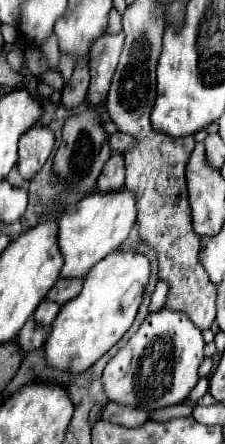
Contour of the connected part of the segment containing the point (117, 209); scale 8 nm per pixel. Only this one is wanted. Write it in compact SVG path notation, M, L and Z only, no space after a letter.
M117 189L109 193L89 193L81 201L69 205L59 217L59 247L65 257L61 277L85 277L87 271L107 257L111 251L127 239L131 227L137 221L137 199L135 193L127 189Z

